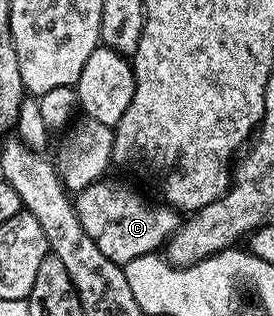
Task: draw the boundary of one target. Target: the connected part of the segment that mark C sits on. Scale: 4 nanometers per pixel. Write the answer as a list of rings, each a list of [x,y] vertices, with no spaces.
[[[107,180],[94,181],[74,198],[75,210],[81,219],[81,227],[85,227],[85,235],[101,247],[107,258],[121,266],[127,265],[129,259],[137,259],[137,255],[159,253],[179,229],[180,214],[166,203],[155,206],[153,202],[146,201],[123,181]]]

